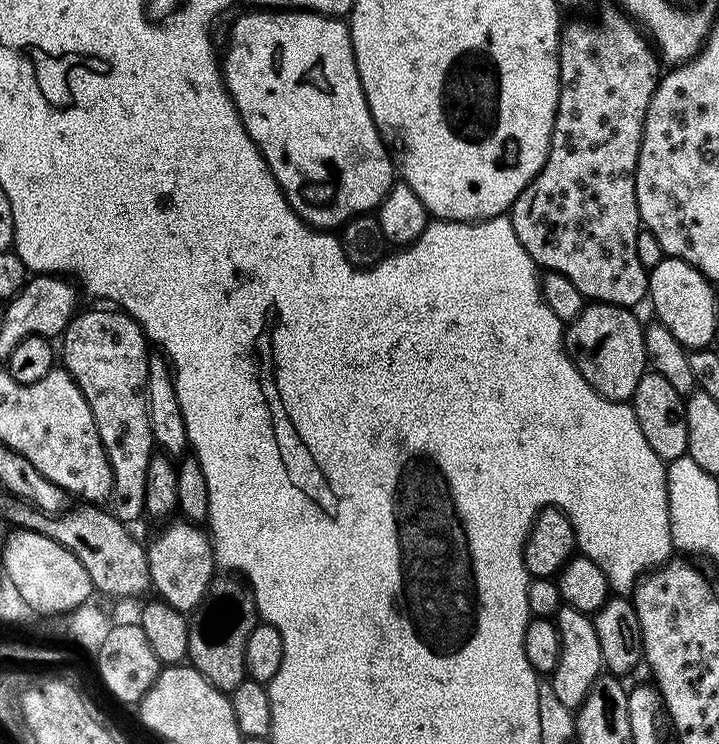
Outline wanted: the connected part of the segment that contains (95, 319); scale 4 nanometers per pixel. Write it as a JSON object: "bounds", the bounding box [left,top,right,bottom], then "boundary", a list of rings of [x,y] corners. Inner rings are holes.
{"bounds":[58,308,154,526],"boundary":[[[96,308],[93,312],[81,311],[73,316],[72,321],[68,324],[68,329],[63,332],[62,339],[59,341],[61,344],[58,344],[58,356],[64,369],[70,373],[76,385],[82,390],[82,394],[94,414],[94,422],[98,426],[98,434],[102,438],[102,446],[108,455],[108,461],[112,467],[110,511],[122,523],[132,526],[135,525],[136,519],[144,516],[146,466],[150,466],[150,458],[154,455],[150,418],[148,417],[148,391],[146,390],[150,341],[144,331],[140,329],[140,323],[133,316],[129,316],[123,310],[104,308]]]}

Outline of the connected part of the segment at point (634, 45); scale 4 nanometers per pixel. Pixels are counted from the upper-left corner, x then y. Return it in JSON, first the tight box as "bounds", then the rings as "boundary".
{"bounds":[510,7,662,309],"boundary":[[[615,7],[608,8],[591,24],[588,20],[576,20],[573,24],[565,23],[560,33],[560,93],[556,107],[556,121],[552,127],[552,141],[548,147],[548,157],[542,170],[518,194],[518,198],[510,209],[510,219],[514,226],[514,234],[518,234],[518,242],[530,254],[530,258],[541,269],[558,274],[566,274],[574,286],[585,298],[601,304],[613,304],[619,308],[635,309],[635,304],[645,303],[648,294],[649,269],[638,262],[638,234],[642,230],[640,211],[636,201],[636,167],[640,157],[640,140],[644,137],[644,119],[650,106],[650,98],[654,94],[662,75],[662,64],[658,53],[650,43],[649,37],[638,27],[635,20]]]}

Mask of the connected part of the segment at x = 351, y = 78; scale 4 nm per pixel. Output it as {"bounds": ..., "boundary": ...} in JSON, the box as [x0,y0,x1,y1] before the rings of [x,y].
{"bounds":[222,10,394,230],"boundary":[[[248,10],[232,24],[232,37],[228,40],[228,49],[222,52],[222,71],[224,84],[228,87],[230,98],[240,115],[240,121],[246,126],[246,134],[260,147],[264,160],[272,176],[280,184],[284,197],[305,224],[317,230],[339,229],[351,216],[372,214],[379,209],[394,183],[394,156],[390,151],[372,117],[370,106],[366,102],[366,94],[362,90],[362,82],[358,74],[358,66],[352,49],[352,33],[343,19],[324,15],[321,12],[305,10]]]}

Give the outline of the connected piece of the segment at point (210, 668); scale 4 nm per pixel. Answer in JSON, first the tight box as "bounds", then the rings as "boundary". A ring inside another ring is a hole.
{"bounds":[188,575,258,694],"boundary":[[[213,575],[204,601],[188,621],[188,660],[219,692],[230,694],[246,679],[245,651],[251,631],[258,623],[256,599],[239,575]]]}

